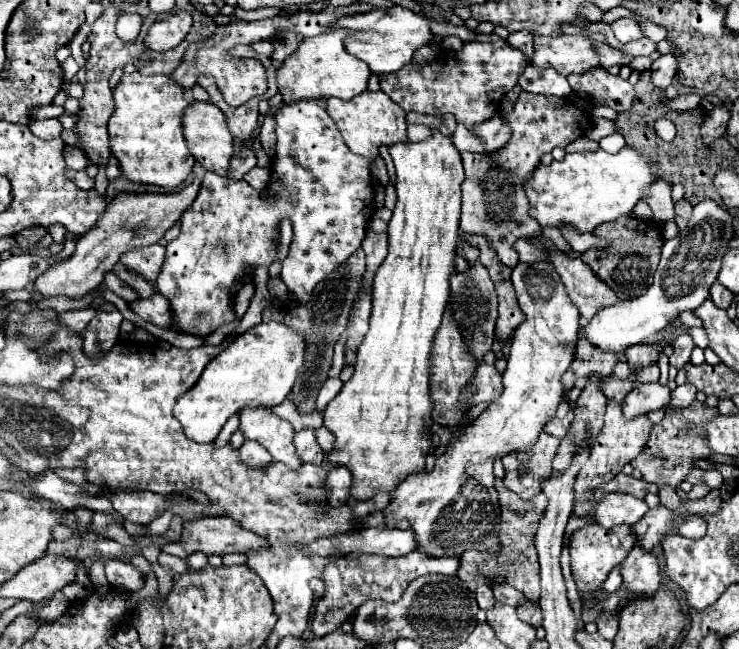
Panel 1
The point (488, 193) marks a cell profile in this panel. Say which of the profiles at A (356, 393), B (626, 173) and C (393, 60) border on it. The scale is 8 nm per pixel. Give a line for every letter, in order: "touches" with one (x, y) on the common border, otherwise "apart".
A: touches (460, 192)
B: touches (529, 201)
C: apart

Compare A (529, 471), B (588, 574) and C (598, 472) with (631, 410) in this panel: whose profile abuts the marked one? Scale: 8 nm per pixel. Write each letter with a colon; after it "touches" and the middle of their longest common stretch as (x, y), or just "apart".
A: apart
B: apart
C: touches (628, 417)

